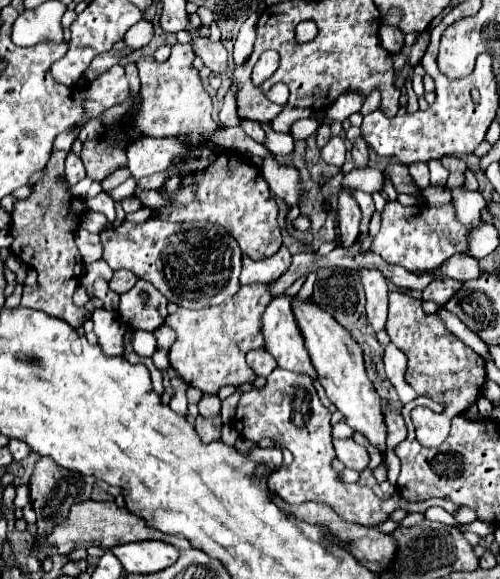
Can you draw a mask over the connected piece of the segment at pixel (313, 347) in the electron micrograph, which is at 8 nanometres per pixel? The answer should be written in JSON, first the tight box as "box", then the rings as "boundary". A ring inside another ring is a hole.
{"box":[292,298,388,484],"boundary":[[[292,298],[292,306],[294,306],[296,322],[306,340],[308,354],[318,372],[318,382],[324,386],[326,396],[340,410],[340,414],[344,416],[344,422],[352,428],[352,432],[360,432],[372,446],[376,446],[382,452],[382,462],[380,462],[380,466],[374,468],[374,478],[378,484],[382,484],[388,478],[388,468],[384,462],[386,450],[388,450],[386,422],[384,422],[384,414],[382,414],[380,396],[378,396],[376,388],[372,386],[372,382],[366,374],[366,368],[364,368],[362,348],[358,346],[358,342],[354,342],[354,338],[342,326],[338,326],[338,322],[334,322],[334,318],[330,314],[326,314],[324,310],[318,310],[318,306],[314,306],[310,300],[298,302]]]}

